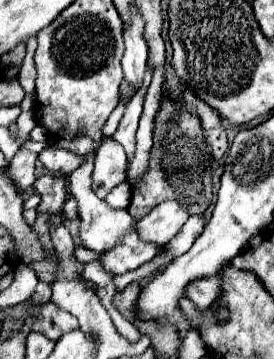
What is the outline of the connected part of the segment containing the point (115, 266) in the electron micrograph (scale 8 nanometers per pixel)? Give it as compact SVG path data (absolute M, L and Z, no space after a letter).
M132 230L122 244L114 246L112 250L104 252L104 256L100 258L102 266L106 266L106 270L110 274L124 274L126 270L134 270L146 262L150 262L156 254L158 254L158 246L144 242L138 238L138 234Z

